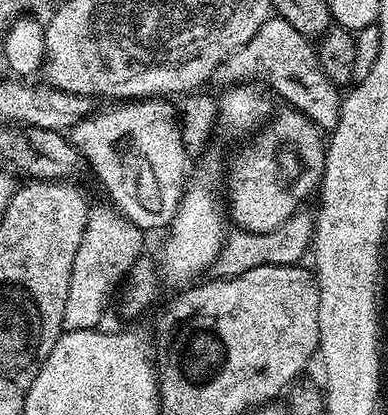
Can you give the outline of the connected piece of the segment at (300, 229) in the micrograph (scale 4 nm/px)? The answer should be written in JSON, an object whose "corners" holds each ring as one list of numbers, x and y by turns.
{"corners":[[301,208,297,210,294,216,290,216,290,220,286,220,282,224,278,224,278,228,274,228,270,232,262,232,255,234,249,230,236,230,229,233,225,237,222,248,218,252,218,256,213,259,210,270,214,272,216,278,237,278,242,276,242,272,250,272,250,268,262,268,263,266,295,266,305,261,306,255,309,253,312,245,312,235,314,233,314,218,311,213,307,214,307,209]]}

